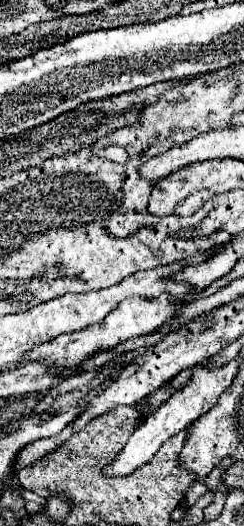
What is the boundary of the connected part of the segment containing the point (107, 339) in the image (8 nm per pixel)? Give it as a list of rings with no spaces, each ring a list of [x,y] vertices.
[[[160,295],[158,299],[124,299],[112,313],[106,315],[106,319],[98,325],[90,325],[82,331],[74,331],[68,335],[58,335],[56,339],[44,343],[42,347],[36,347],[34,351],[30,351],[30,355],[26,355],[26,361],[48,361],[50,365],[58,365],[58,367],[78,367],[92,351],[98,349],[106,349],[106,347],[116,347],[118,343],[132,339],[132,337],[140,337],[146,333],[156,331],[160,325],[164,325],[168,319],[172,319],[172,315],[178,311],[180,301],[168,301],[166,295]]]

